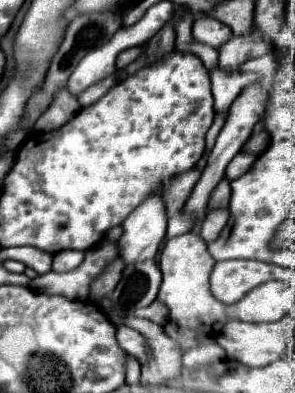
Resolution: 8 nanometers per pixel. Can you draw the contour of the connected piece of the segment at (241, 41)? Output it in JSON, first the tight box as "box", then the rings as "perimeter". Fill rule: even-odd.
{"box":[219,28,273,72],"perimeter":[[[253,28],[249,36],[231,36],[219,48],[219,66],[225,72],[237,72],[245,60],[263,56],[271,50],[273,46],[269,46],[265,36],[257,28]]]}

